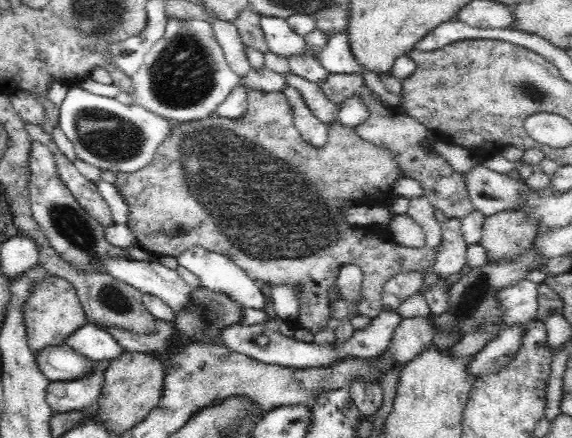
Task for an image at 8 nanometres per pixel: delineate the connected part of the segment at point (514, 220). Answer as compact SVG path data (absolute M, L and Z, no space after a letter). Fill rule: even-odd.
M520 207L488 216L482 231L479 242L486 249L487 259L498 262L498 258L518 258L531 248L541 227L534 217L528 217Z

